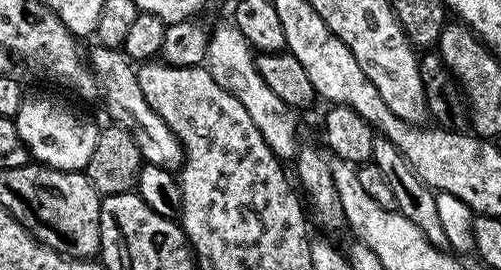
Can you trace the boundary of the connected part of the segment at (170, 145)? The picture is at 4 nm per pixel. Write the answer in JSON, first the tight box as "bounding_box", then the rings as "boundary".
{"bounding_box":[89,46,183,173],"boundary":[[[95,46],[89,56],[91,70],[99,80],[102,99],[107,99],[107,112],[110,123],[120,124],[129,134],[133,134],[133,142],[137,142],[137,150],[143,155],[144,164],[161,166],[161,170],[178,173],[183,166],[183,147],[169,130],[165,118],[145,102],[145,94],[141,94],[141,82],[136,65],[128,58],[126,52],[117,48]]]}

